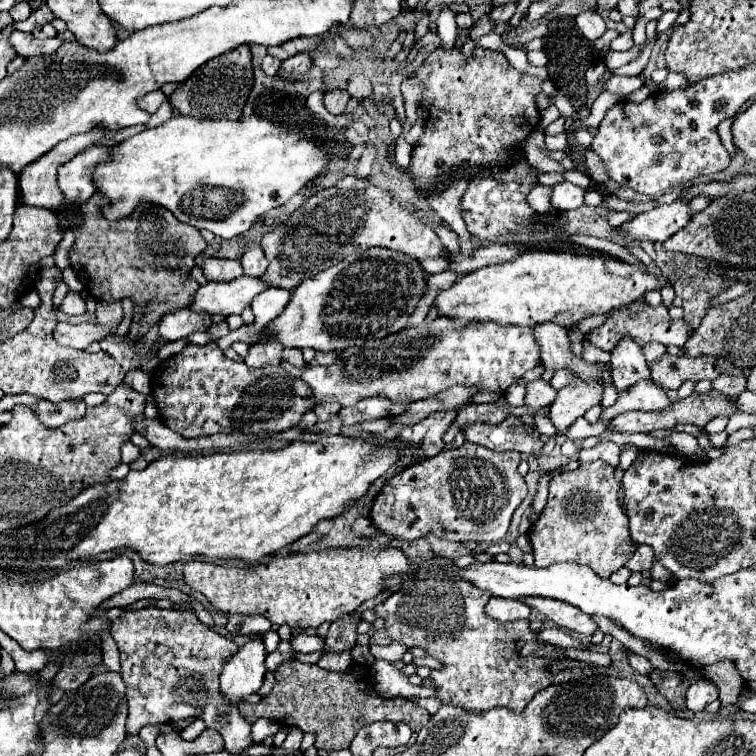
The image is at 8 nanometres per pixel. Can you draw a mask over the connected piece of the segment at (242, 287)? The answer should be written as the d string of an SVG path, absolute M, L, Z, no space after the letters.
M240 276L232 282L208 282L196 290L192 296L190 308L194 312L206 312L206 314L242 314L246 306L266 290L266 284L260 278Z

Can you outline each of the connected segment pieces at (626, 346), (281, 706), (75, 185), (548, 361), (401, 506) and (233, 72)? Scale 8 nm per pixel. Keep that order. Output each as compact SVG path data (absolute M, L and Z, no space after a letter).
M624 338L612 350L610 376L618 392L626 392L628 388L632 388L632 384L640 380L650 380L650 368L644 360L642 348L634 340Z
M284 662L274 672L276 684L268 696L264 696L258 704L240 702L238 710L248 724L254 724L258 718L274 720L286 728L300 728L302 732L316 734L314 746L318 750L342 750L350 748L356 732L378 720L404 722L412 728L412 732L420 732L424 724L428 724L428 710L408 702L406 698L380 698L370 682L364 676L352 672L330 672L320 668L318 664L304 662Z
M92 146L86 148L84 152L78 152L72 160L68 160L68 164L60 166L58 184L60 190L64 192L64 204L60 206L60 210L66 210L70 206L80 206L94 194L92 172L98 162L108 158L110 158L110 148Z
M554 322L534 326L534 336L540 342L544 366L548 370L568 370L582 380L600 382L602 380L600 368L596 364L586 362L582 356L576 356L572 352L572 346L566 334L568 330Z
M468 440L456 450L442 450L434 458L404 468L384 484L370 508L372 526L378 530L378 534L398 540L416 540L434 534L438 538L454 542L500 542L508 532L514 510L526 496L526 482L516 470L518 462L518 452L494 452Z
M242 46L224 56L218 56L204 66L200 66L186 82L178 86L178 90L170 96L172 108L176 108L184 116L202 118L202 120L238 120L242 116L242 108L252 90L252 62L250 48Z

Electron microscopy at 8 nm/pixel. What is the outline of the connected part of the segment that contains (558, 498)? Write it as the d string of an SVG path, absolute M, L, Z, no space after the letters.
M596 460L580 464L572 472L562 472L550 480L548 504L542 510L538 522L530 528L530 542L536 568L548 568L550 564L570 560L588 564L600 578L608 578L622 568L632 554L620 556L618 546L630 542L634 550L638 544L630 538L628 518L618 502L620 484L614 478L614 468Z

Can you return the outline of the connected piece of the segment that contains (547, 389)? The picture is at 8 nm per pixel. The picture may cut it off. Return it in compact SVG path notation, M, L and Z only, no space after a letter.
M542 378L526 384L526 404L524 406L528 408L528 414L536 414L540 408L550 406L554 398L556 398L556 390Z

